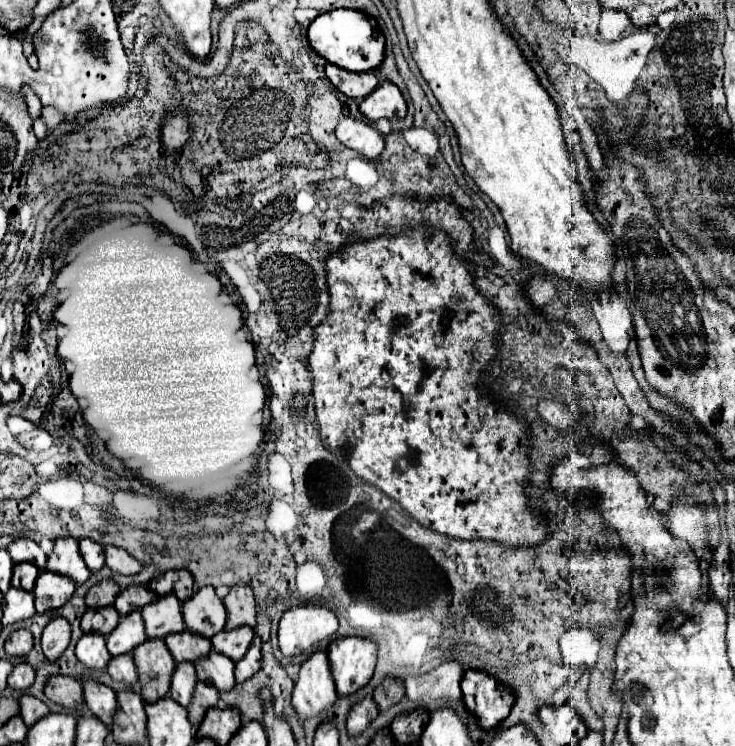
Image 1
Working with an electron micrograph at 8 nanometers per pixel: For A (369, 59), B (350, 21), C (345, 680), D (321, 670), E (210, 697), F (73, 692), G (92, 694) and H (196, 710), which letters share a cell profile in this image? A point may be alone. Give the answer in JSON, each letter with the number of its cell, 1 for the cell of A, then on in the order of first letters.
{"A":1,"B":1,"C":2,"D":3,"E":4,"F":5,"G":6,"H":4}

